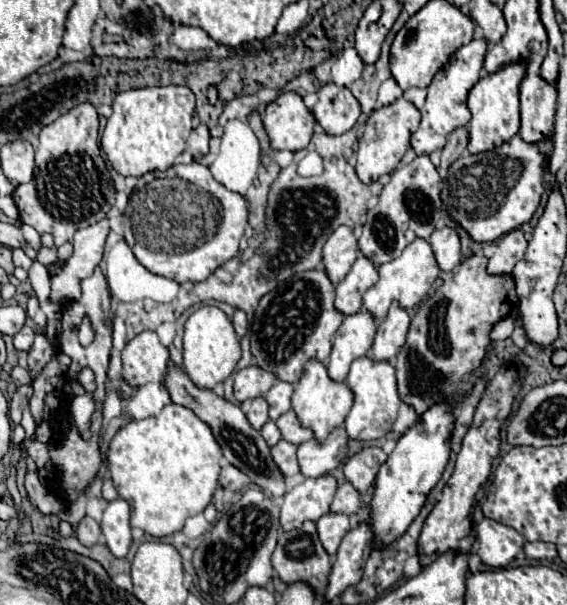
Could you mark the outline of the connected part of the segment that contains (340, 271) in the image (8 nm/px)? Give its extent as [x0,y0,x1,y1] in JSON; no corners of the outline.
[323,225,359,285]

